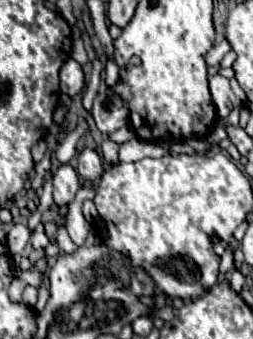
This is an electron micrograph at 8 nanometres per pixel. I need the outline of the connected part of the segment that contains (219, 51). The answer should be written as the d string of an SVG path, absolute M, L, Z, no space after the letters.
M226 39L224 40L224 43L215 44L215 46L205 54L205 62L207 62L207 66L215 66L215 64L219 64L221 58L225 56L225 52L229 52L229 50L231 50L231 46Z

